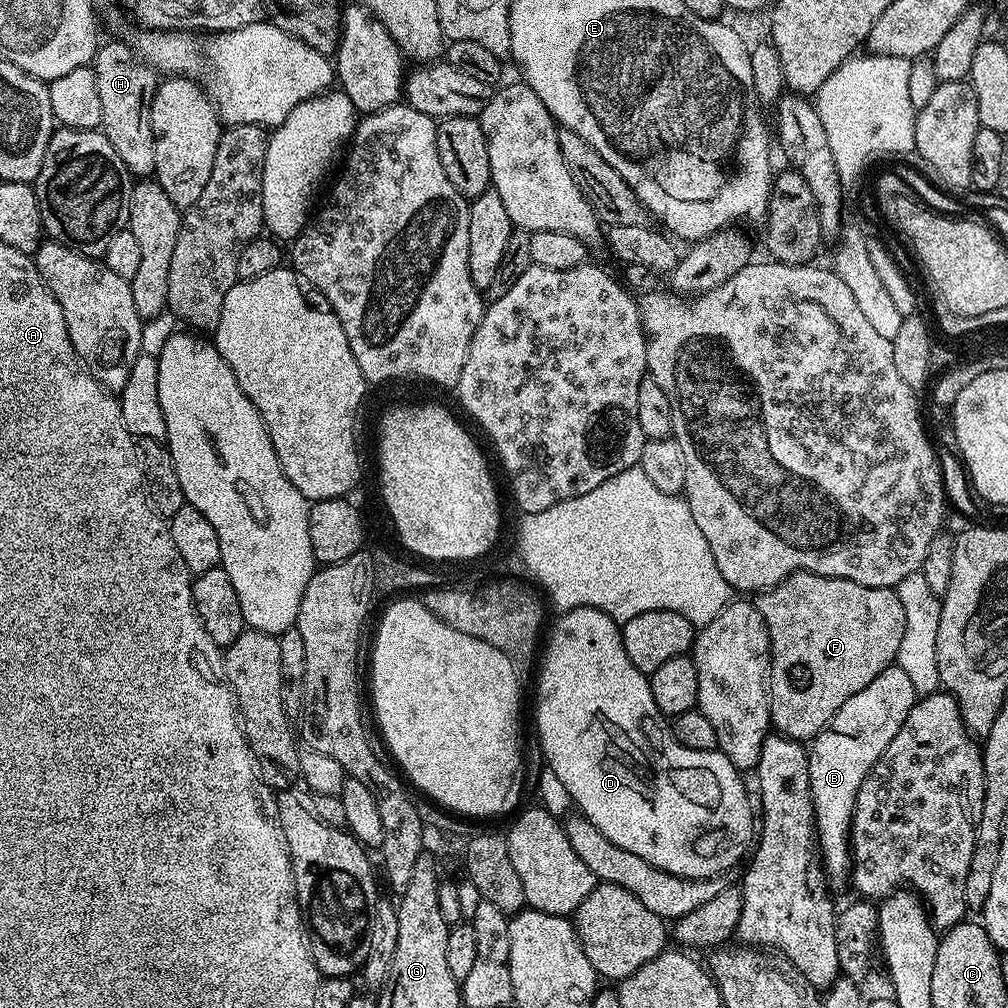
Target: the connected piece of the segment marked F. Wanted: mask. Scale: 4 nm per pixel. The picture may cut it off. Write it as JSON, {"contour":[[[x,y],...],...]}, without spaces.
{"contour":[[[791,572],[779,584],[761,591],[755,597],[754,607],[759,619],[764,619],[768,640],[772,643],[772,665],[766,675],[771,727],[779,735],[801,742],[815,740],[834,714],[838,714],[842,702],[870,686],[882,670],[893,667],[906,630],[906,610],[902,610],[895,590],[864,586],[846,578],[819,576],[813,572]]]}

